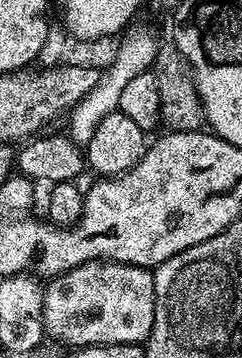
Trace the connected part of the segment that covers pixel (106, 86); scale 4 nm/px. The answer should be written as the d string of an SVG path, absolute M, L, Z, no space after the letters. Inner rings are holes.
M136 28L126 31L122 35L122 42L118 46L113 60L109 66L105 66L101 71L99 82L95 84L95 89L87 94L86 98L81 99L76 106L70 111L67 121L69 120L69 129L67 135L69 139L79 145L89 144L96 126L109 113L118 111L120 95L134 77L138 74L148 71L154 62L155 54L160 48L160 41L147 30L135 30Z

